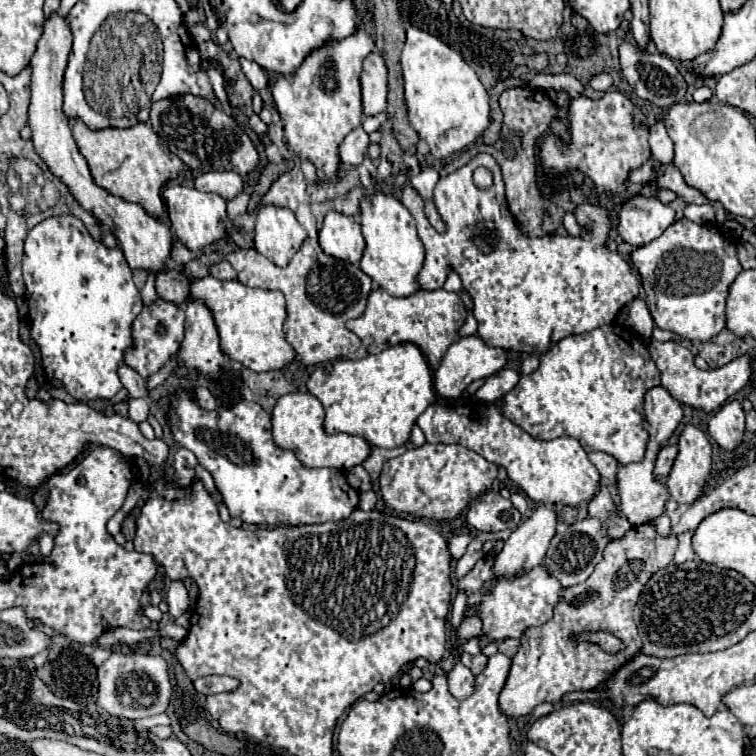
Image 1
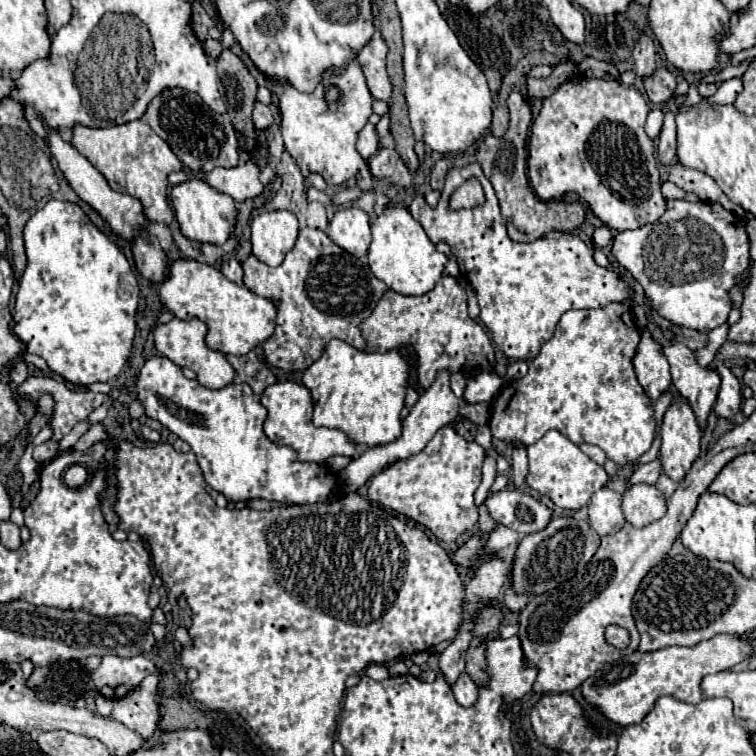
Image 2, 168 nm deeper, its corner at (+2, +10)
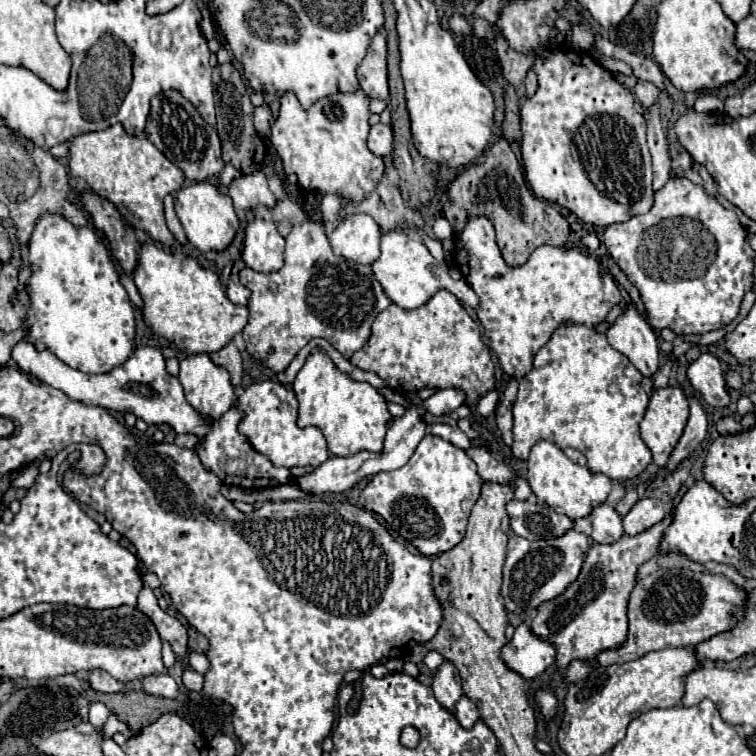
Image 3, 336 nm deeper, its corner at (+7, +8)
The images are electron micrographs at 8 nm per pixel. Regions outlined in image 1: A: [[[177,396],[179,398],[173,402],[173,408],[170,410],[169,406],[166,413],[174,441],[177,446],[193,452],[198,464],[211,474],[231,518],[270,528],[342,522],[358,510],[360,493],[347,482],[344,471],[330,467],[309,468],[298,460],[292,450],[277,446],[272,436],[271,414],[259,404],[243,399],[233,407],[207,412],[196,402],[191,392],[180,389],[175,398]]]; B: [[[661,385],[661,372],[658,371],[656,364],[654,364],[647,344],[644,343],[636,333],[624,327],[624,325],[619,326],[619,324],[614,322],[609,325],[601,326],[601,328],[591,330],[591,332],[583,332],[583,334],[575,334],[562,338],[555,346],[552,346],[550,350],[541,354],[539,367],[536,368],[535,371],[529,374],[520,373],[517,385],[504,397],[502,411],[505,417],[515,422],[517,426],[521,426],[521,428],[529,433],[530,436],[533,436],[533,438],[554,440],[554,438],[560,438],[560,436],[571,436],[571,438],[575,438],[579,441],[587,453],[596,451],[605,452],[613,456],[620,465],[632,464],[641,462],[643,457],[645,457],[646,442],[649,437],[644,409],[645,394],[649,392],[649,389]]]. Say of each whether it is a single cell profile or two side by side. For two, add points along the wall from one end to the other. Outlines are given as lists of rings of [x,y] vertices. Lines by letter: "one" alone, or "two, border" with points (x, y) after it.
A: one
B: one

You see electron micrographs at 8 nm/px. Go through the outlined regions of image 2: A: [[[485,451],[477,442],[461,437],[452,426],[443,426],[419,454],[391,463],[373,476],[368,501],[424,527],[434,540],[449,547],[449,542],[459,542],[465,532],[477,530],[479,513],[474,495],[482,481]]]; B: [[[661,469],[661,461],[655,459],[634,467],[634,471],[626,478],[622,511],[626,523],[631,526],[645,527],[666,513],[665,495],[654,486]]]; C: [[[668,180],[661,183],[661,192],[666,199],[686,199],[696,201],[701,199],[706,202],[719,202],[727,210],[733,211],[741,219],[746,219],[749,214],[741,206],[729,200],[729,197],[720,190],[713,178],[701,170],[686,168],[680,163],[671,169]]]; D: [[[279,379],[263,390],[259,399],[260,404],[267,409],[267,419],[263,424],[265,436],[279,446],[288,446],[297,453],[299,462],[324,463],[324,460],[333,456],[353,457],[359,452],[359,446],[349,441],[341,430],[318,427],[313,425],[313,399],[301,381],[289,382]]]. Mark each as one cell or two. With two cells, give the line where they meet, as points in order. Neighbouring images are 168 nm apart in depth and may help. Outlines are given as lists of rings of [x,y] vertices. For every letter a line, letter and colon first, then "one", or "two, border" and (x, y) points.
A: one
B: two, border (653, 485), (639, 482), (626, 487)
C: two, border (668, 178), (685, 191), (693, 192), (698, 198)
D: one

